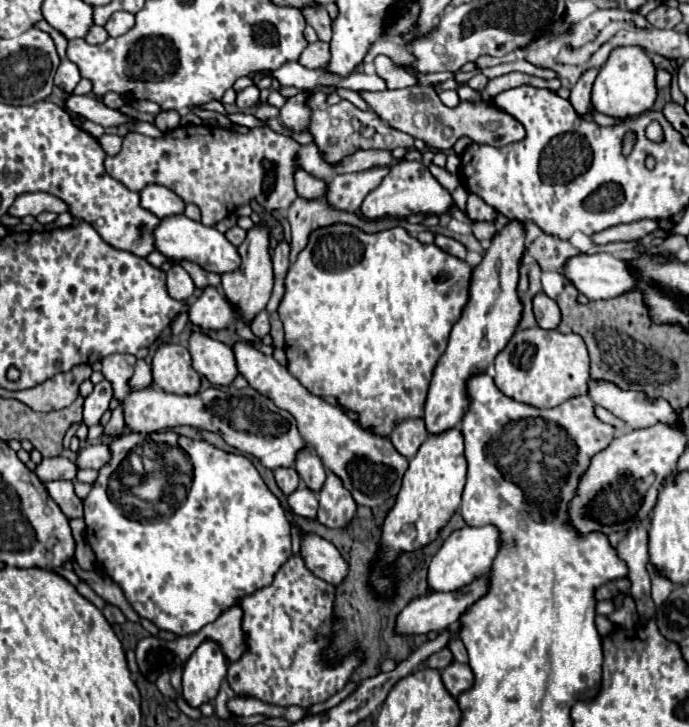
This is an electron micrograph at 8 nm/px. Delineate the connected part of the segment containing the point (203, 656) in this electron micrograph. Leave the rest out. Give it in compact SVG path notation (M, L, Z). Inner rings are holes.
M202 642L184 666L182 698L200 708L216 698L220 684L226 676L226 658L216 642Z

